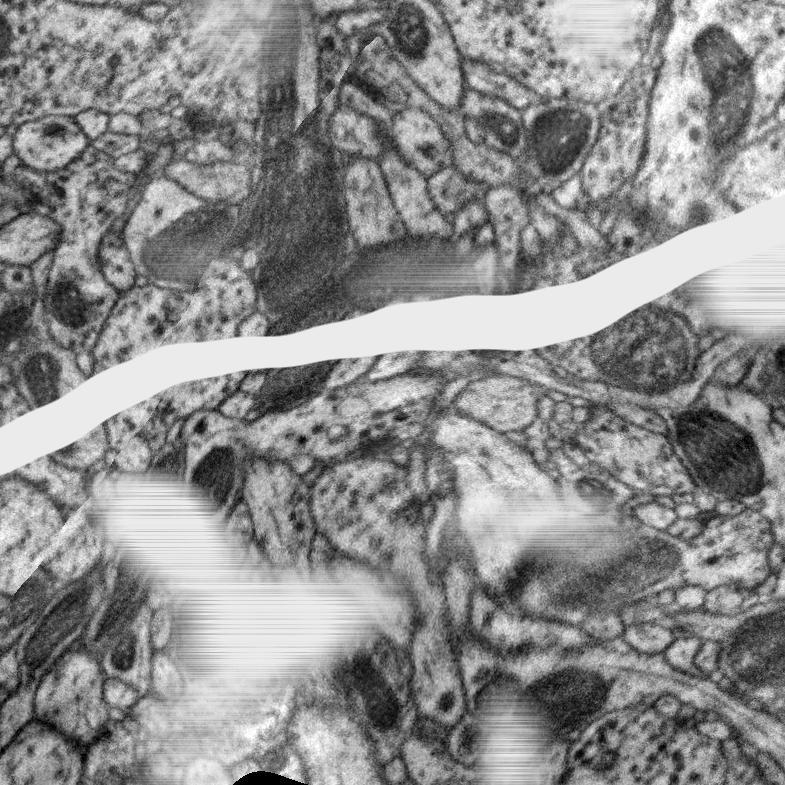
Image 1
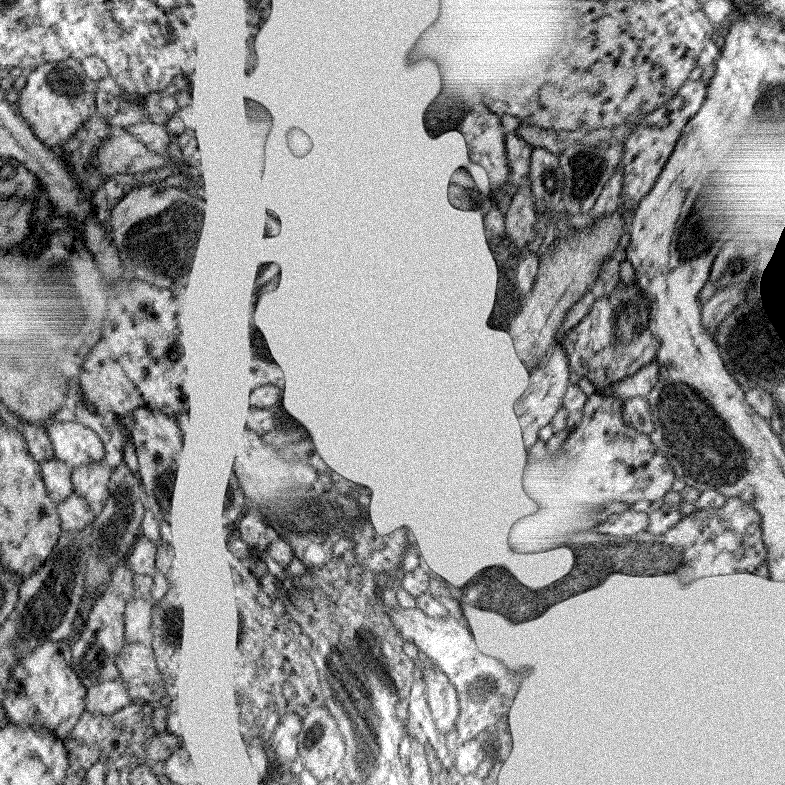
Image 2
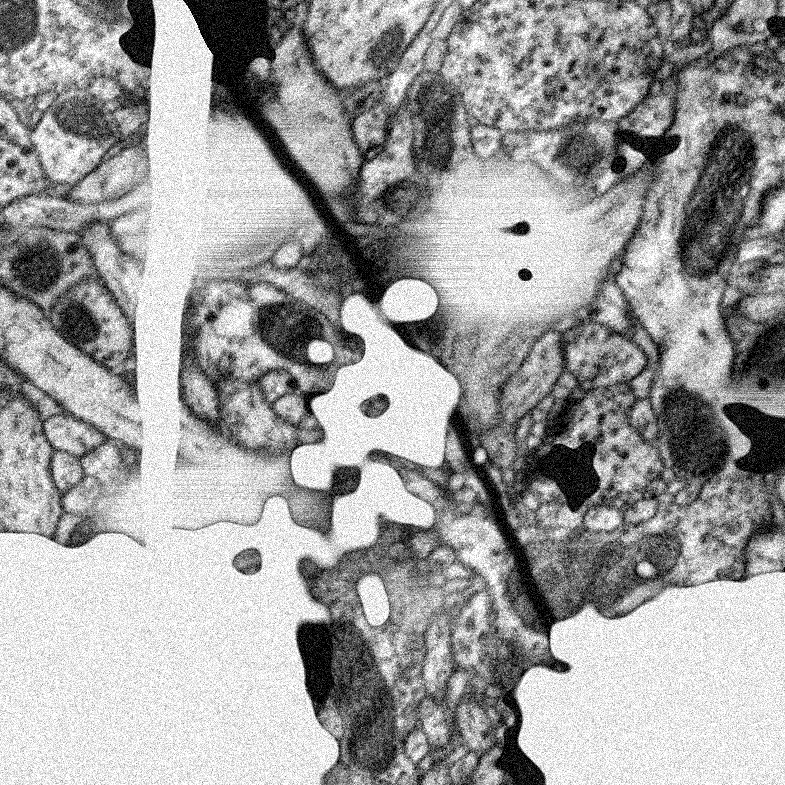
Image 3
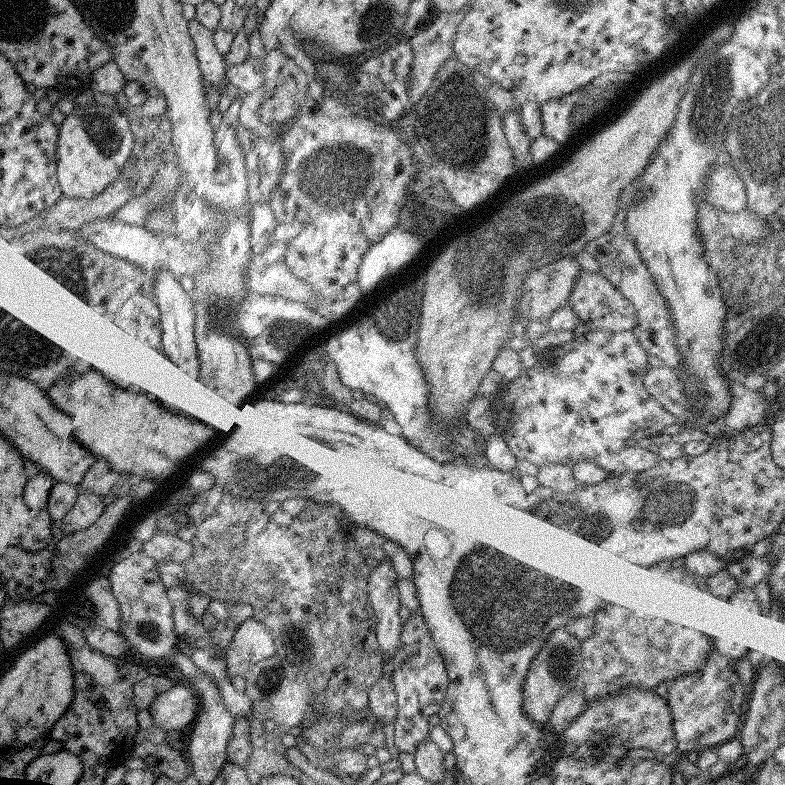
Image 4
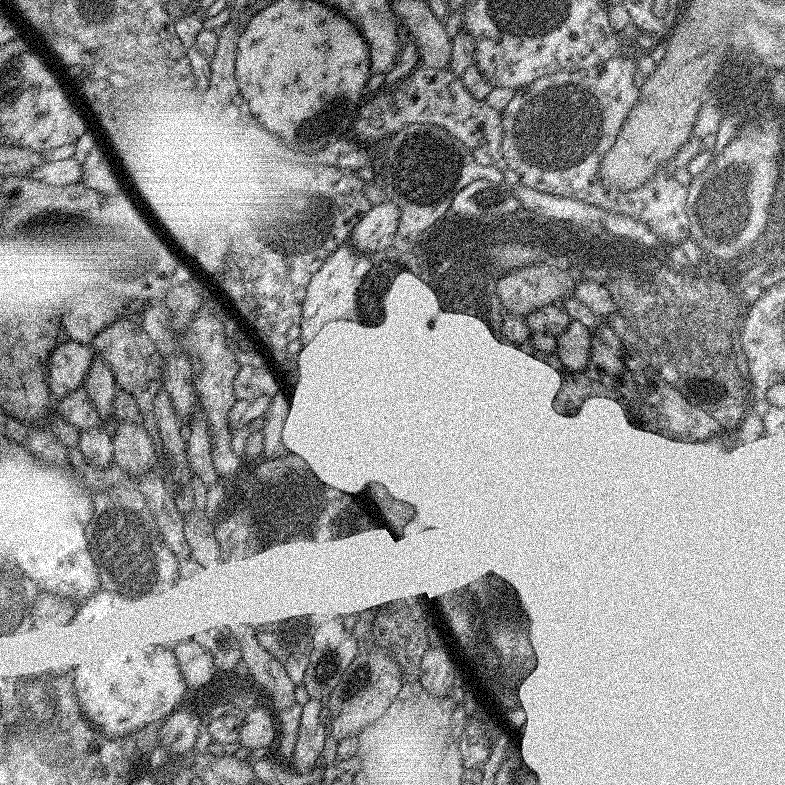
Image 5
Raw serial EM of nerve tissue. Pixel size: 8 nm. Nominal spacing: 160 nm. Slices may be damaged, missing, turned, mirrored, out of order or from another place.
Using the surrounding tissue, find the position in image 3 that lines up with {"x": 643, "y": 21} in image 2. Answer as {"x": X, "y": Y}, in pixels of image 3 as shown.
{"x": 603, "y": 39}

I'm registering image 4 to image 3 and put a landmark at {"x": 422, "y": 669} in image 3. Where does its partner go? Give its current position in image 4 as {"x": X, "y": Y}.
{"x": 373, "y": 668}

